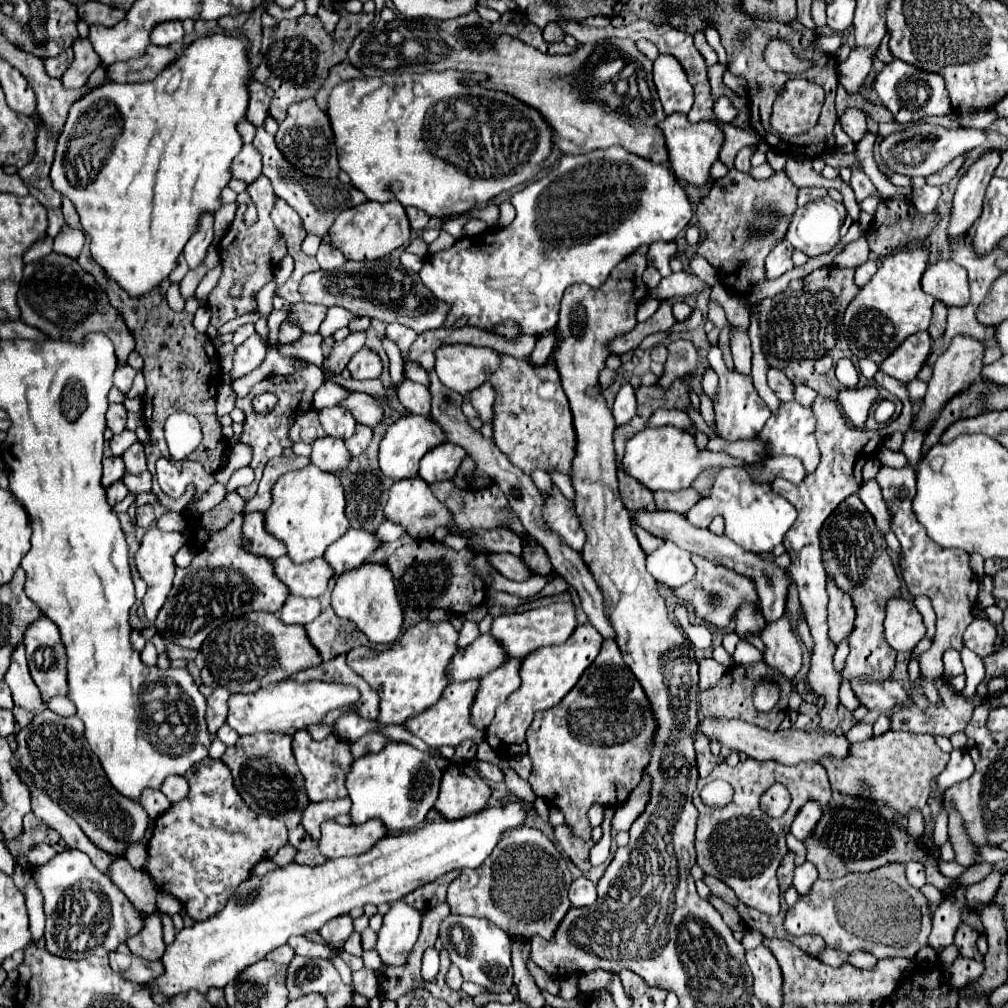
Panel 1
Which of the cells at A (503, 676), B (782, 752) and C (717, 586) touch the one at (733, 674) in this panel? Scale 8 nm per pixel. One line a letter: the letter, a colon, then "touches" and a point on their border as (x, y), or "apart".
A: apart
B: touches (741, 719)
C: apart

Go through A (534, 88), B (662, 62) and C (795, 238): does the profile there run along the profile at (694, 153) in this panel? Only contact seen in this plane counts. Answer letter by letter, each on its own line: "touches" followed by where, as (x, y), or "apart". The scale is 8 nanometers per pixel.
A: touches (663, 137)
B: touches (678, 111)
C: apart

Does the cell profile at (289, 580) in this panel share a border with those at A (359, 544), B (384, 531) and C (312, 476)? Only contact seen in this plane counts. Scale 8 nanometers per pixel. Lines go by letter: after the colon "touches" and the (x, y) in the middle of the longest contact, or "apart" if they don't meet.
A: touches (328, 565)
B: apart
C: touches (301, 562)

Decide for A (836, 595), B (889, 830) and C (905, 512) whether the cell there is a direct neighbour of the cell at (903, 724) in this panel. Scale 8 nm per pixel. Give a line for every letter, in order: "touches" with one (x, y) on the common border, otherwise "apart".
A: apart
B: apart
C: touches (939, 693)

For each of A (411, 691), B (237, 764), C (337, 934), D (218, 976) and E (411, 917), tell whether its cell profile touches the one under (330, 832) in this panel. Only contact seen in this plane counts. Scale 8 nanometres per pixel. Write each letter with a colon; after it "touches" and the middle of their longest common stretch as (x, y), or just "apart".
A: apart
B: touches (320, 851)
C: apart
D: touches (358, 853)
E: apart

